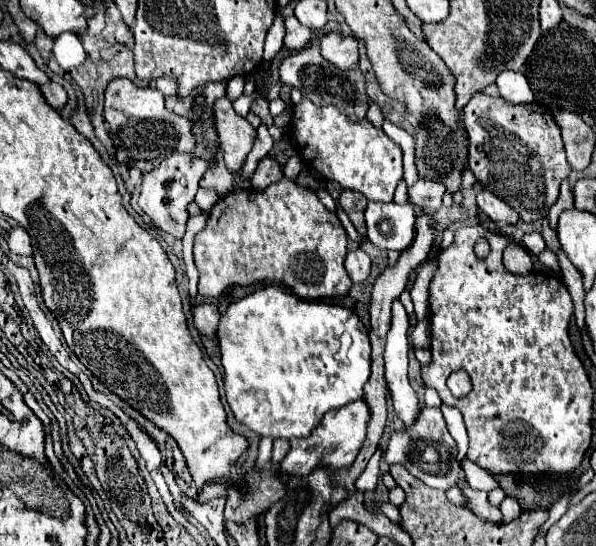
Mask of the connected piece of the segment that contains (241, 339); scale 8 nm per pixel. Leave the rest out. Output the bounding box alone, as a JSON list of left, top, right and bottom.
[219,287,371,439]

